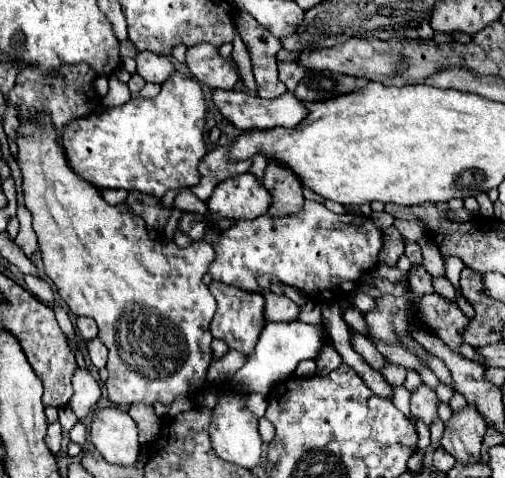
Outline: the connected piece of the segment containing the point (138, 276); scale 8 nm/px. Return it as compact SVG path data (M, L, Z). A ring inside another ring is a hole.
M38 114L30 124L20 124L16 162L22 172L22 196L32 212L32 228L38 236L38 250L46 276L56 284L58 294L76 316L90 316L98 324L98 338L108 348L108 398L120 408L134 402L170 404L178 394L192 394L202 388L210 356L210 320L214 316L214 296L202 282L216 252L204 240L186 248L174 242L160 244L148 236L140 216L128 212L126 204L110 206L92 184L84 184L68 166L58 144L50 116Z

